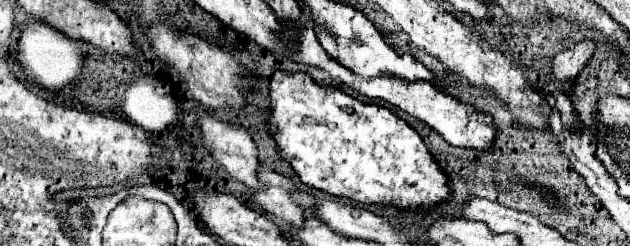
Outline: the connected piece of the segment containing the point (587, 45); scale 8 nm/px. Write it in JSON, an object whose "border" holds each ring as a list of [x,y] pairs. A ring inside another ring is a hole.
{"border":[[[584,40],[580,44],[576,44],[572,50],[564,50],[554,58],[554,74],[558,80],[564,82],[564,88],[568,90],[572,80],[576,78],[576,74],[582,70],[582,66],[588,62],[588,58],[594,52],[594,42],[592,40]]]}

